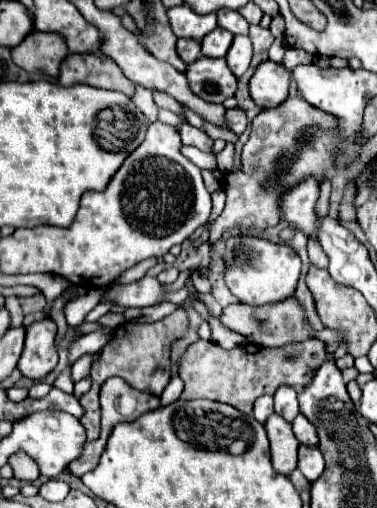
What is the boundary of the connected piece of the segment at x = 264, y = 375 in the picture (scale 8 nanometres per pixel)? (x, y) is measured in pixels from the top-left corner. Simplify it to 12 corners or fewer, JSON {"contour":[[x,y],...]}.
{"contour":[[199,339],[179,363],[181,399],[251,413],[281,385],[305,387],[325,343],[225,351]]}

